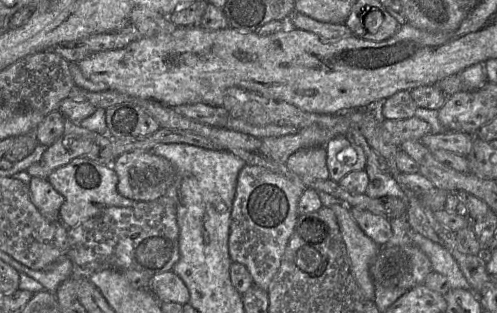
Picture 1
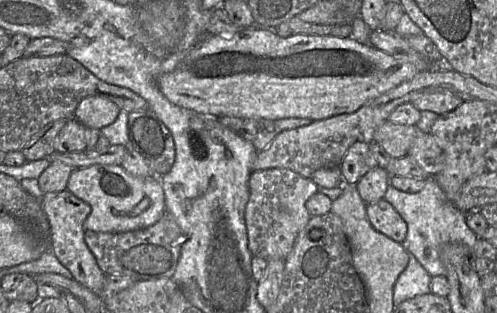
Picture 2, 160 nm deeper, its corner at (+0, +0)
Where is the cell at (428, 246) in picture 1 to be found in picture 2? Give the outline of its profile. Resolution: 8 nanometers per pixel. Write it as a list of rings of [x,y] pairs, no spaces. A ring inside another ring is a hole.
[[[428,176],[424,188],[416,193],[401,191],[389,184],[383,199],[397,210],[407,224],[407,235],[402,242],[404,248],[419,261],[431,277],[446,276],[446,268],[439,256],[443,244],[463,243],[471,250],[475,246],[478,236],[468,227],[465,213],[447,199],[433,176]]]

